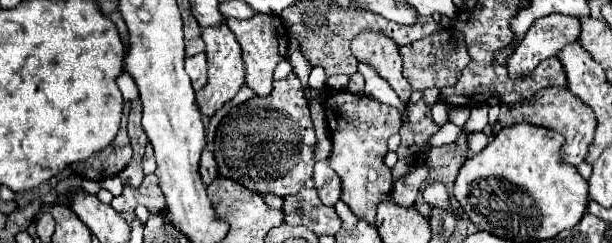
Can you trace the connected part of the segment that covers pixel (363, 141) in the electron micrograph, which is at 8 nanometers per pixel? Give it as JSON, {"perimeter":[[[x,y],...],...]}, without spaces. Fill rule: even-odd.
{"perimeter":[[[327,90],[321,96],[325,120],[333,138],[333,152],[329,156],[331,168],[341,176],[341,200],[351,206],[357,218],[375,226],[375,208],[391,192],[391,168],[383,164],[389,136],[397,134],[401,114],[397,108],[385,106],[369,96],[355,96],[347,90]]]}

